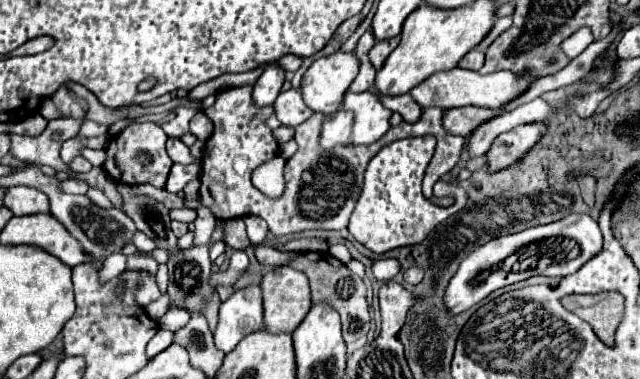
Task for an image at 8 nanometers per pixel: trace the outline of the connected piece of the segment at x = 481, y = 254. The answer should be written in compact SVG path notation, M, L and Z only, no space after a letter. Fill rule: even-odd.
M572 213L560 221L530 227L514 235L504 235L488 241L486 245L474 249L458 267L456 275L450 279L444 293L444 309L450 315L460 315L468 311L472 305L486 299L492 291L502 289L506 285L524 281L530 275L550 275L550 277L566 277L576 273L592 255L596 255L602 247L602 233L598 223L584 213ZM570 243L578 245L578 253L570 253Z

